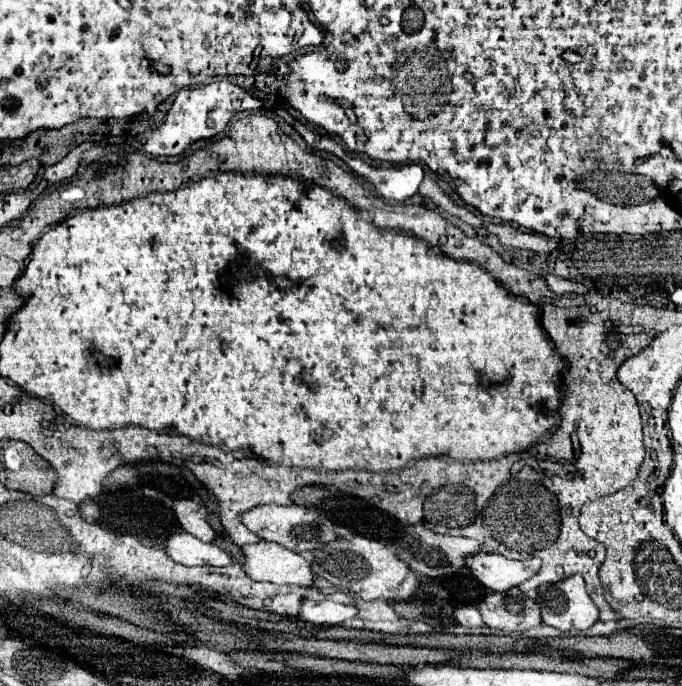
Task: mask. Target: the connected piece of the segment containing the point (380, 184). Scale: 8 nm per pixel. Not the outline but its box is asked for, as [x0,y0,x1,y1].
[297,127,423,201]

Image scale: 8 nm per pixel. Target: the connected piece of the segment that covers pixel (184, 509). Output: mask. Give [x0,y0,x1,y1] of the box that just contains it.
[173,499,215,543]

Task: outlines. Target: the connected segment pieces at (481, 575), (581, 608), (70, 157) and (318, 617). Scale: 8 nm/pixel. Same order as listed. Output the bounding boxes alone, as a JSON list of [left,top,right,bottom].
[[467,553,541,591],[535,575,599,633],[43,145,82,187],[297,601,357,625]]

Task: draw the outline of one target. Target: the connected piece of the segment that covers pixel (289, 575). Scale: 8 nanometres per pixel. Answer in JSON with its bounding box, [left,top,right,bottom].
[241,541,317,587]

